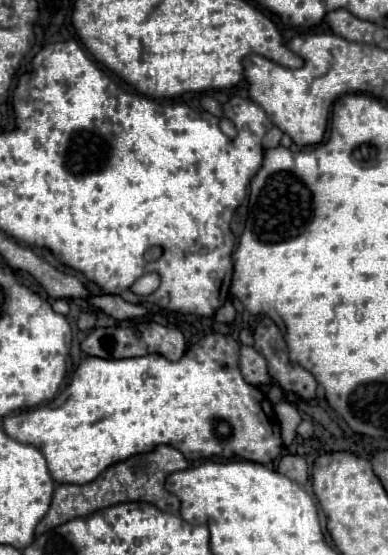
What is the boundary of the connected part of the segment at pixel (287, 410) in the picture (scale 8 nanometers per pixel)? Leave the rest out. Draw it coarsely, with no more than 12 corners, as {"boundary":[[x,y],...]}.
{"boundary":[[285,401],[275,405],[283,443],[291,445],[301,415]]}

